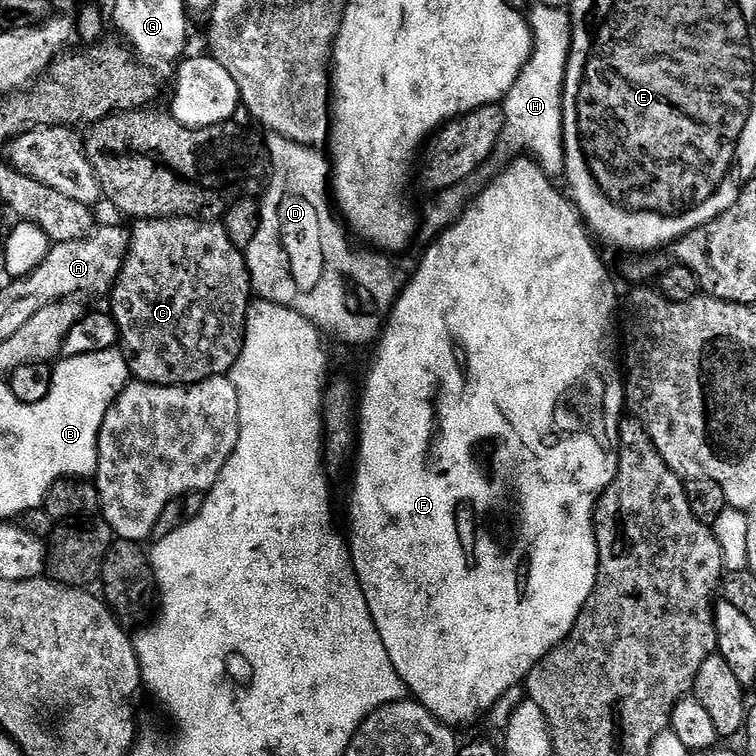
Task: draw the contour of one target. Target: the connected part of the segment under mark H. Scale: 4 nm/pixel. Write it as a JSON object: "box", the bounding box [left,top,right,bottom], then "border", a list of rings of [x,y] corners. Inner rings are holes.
{"box":[502,8,572,178],"border":[[[536,8],[527,17],[532,30],[532,52],[518,74],[514,86],[502,101],[504,118],[516,127],[520,140],[529,148],[536,164],[556,178],[564,170],[564,79],[572,49],[572,21],[560,8]]]}

